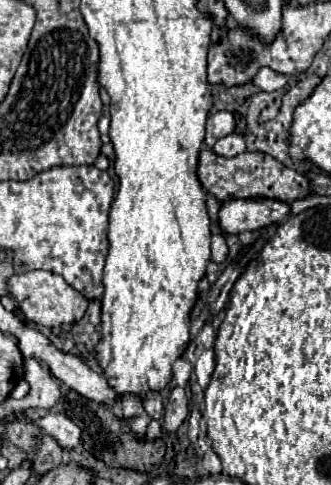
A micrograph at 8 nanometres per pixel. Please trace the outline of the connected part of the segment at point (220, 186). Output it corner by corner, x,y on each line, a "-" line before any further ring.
203,149
199,153
199,165
197,165
197,177
199,183
213,193
219,201
225,199
249,199
249,197
271,197
281,199
285,203
291,203
295,199
301,199
309,195
309,179
295,169
285,167
271,155
263,153
241,153
239,157
219,157
211,149

